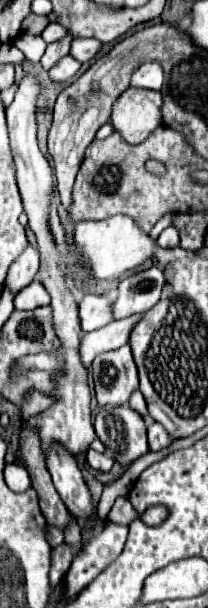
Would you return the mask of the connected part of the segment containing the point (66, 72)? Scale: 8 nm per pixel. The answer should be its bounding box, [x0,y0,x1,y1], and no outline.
[49,56,81,82]

